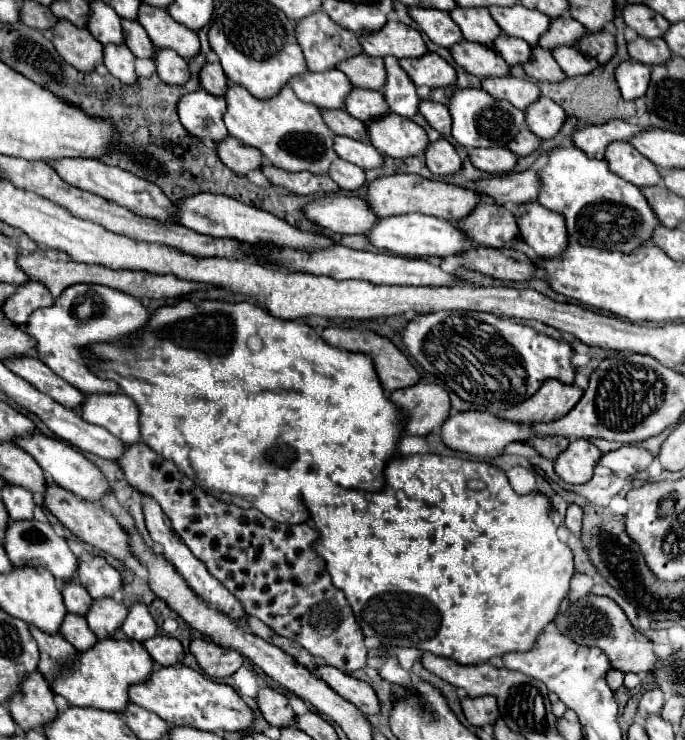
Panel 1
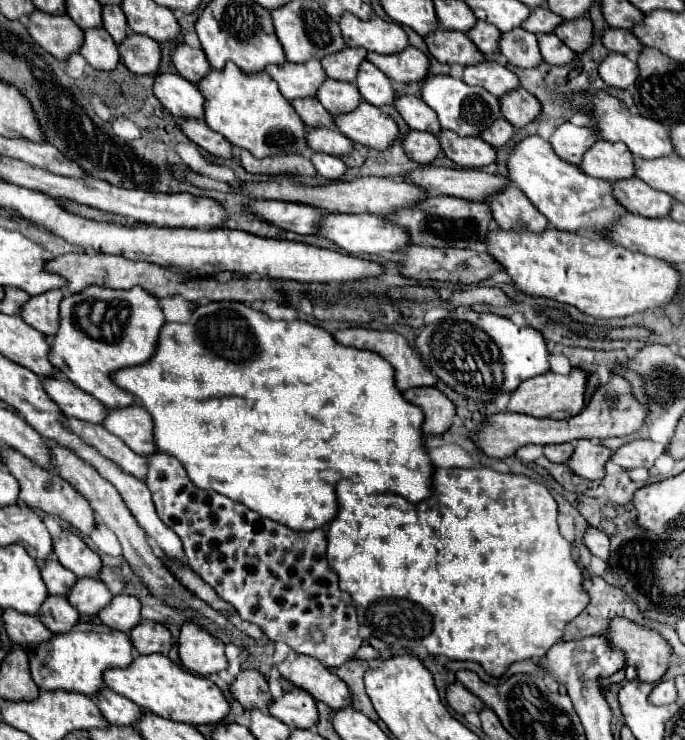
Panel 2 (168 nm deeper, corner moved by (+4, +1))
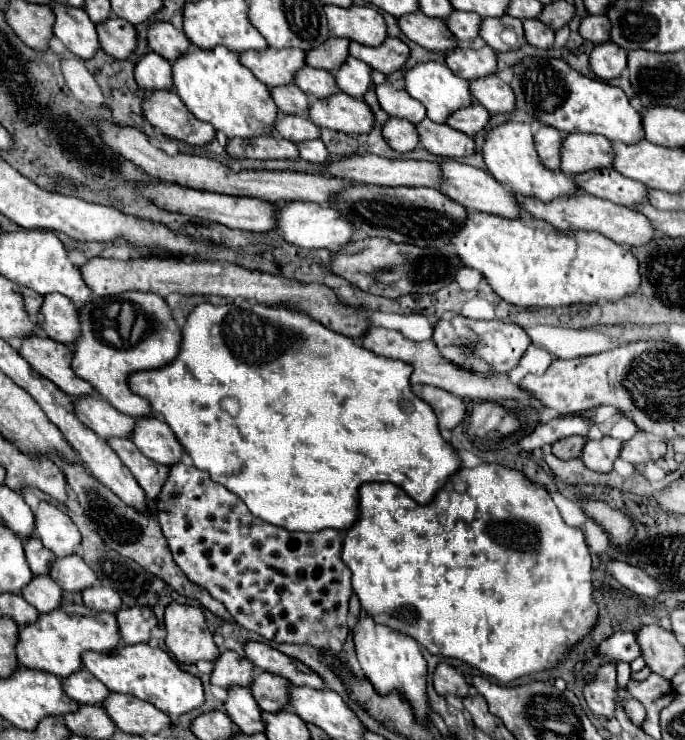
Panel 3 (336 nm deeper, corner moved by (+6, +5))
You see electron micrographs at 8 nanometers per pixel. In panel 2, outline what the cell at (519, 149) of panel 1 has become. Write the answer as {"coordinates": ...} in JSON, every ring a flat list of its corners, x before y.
{"coordinates":[[496,119,488,129,480,131,480,139,492,147,500,147,512,137,512,133,514,133,514,129,506,119]]}

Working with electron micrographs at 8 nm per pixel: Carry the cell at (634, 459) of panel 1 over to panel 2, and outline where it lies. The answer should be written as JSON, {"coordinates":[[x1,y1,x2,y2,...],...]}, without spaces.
{"coordinates":[[636,439,626,445,622,445,618,451,612,455,612,463,624,467,624,469,634,469,634,467,646,467,650,469,654,461,666,451,664,445,648,441,648,439]]}

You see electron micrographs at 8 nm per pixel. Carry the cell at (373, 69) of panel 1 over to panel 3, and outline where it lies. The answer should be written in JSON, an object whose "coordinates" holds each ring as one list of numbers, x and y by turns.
{"coordinates":[[330,37,326,45,320,45,306,53,306,65,334,73,334,69,338,69,338,65,342,65,342,61,346,61,346,57,350,55,348,47,350,47,348,39]]}

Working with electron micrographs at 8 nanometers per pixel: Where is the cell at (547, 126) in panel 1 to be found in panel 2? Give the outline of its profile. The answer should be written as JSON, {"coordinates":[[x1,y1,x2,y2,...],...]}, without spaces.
{"coordinates":[[512,89,510,93,504,93,500,99,500,109,504,119,508,119,516,129,528,125,532,119,540,115,538,101,526,93,526,89]]}

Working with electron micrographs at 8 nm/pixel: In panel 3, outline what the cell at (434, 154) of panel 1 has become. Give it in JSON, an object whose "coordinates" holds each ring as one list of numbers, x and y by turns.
{"coordinates":[[390,117,388,123,384,125,382,133,384,133,384,139,388,141,388,145,398,153,408,153,418,147,418,131,406,119]]}

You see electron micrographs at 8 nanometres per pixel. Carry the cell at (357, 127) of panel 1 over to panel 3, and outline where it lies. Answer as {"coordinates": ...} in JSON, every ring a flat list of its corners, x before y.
{"coordinates":[[294,83,284,85,284,87,274,87,274,89,270,89,270,95,282,113,306,117,308,107,310,107,310,99]]}

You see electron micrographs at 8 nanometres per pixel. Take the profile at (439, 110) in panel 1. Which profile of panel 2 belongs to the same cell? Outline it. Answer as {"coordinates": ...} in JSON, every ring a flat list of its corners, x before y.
{"coordinates":[[400,95,394,99,394,107,402,115,402,119,406,121,406,125,410,129,430,131,430,133,440,131,440,123,436,121,436,113,432,113,432,109,428,109,428,105,424,105,420,101,420,97]]}

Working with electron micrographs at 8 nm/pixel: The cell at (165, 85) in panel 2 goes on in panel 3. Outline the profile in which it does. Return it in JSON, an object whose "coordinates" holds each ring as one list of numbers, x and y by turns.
{"coordinates":[[158,53,144,55,134,69,136,83,146,91,168,91,172,89,172,65]]}

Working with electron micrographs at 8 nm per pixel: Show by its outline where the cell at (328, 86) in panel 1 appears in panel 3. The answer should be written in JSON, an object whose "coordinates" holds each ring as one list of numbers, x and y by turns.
{"coordinates":[[266,49,240,53,240,61,268,87,294,83,298,69,306,67,302,49]]}

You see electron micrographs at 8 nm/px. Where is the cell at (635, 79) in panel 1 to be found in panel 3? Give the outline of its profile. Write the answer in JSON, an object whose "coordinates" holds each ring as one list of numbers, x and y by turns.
{"coordinates":[[612,41,596,45,590,53,590,67,598,79,616,79,626,69,626,51]]}

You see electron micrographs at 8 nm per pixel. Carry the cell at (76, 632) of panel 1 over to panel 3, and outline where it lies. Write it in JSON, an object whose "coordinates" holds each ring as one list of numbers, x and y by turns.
{"coordinates":[[48,575,34,577,32,583,22,591,22,597,34,605,38,613,48,613,62,605,62,589,58,589]]}

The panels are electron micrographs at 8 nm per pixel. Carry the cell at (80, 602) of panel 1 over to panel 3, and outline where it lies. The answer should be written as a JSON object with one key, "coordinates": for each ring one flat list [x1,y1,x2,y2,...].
{"coordinates":[[32,535,30,539,24,541,24,551,26,551,26,559,34,575,50,573,50,565,56,559,56,555,50,553,50,549,42,545,42,541,38,541,38,535]]}

